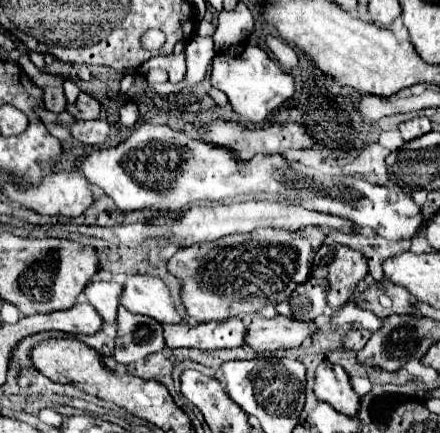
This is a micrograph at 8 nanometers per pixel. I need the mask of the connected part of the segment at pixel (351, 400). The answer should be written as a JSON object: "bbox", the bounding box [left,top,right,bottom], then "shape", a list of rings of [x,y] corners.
{"bbox":[315,365,359,415],"shape":[[[319,365],[315,373],[317,399],[333,405],[337,411],[345,415],[355,415],[359,407],[359,397],[353,391],[349,377],[341,365]]]}

